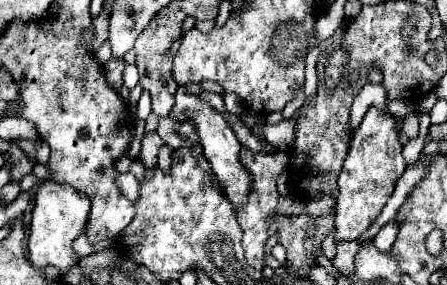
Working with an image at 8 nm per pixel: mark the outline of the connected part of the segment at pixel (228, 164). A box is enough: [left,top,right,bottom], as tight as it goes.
[169,85,251,205]

